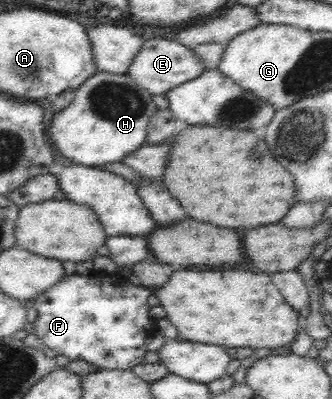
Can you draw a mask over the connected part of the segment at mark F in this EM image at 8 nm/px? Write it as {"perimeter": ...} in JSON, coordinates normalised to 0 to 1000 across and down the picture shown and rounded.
{"perimeter":[[[232,684],[199,689],[145,727],[123,732],[102,749],[102,769],[114,779],[114,797],[102,802],[102,842],[114,842],[136,867],[172,890],[190,887],[214,905],[247,902],[304,925],[395,925],[431,907],[443,882],[434,852],[455,845],[470,810],[446,784],[443,747],[458,727],[434,714],[410,717],[401,709],[361,707],[325,692],[265,692]]]}

